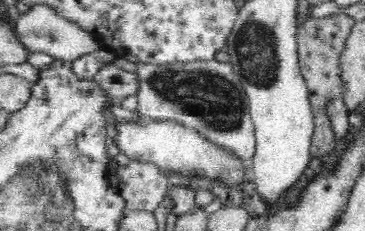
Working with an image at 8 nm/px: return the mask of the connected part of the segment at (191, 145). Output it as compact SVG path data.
M149 121L146 126L132 126L131 124L116 124L117 134L114 136L122 151L130 153L132 157L150 159L164 170L174 170L182 174L199 174L209 178L223 178L224 182L240 182L243 184L244 168L238 160L223 154L221 150L208 144L200 134L193 130L182 128L171 122Z

